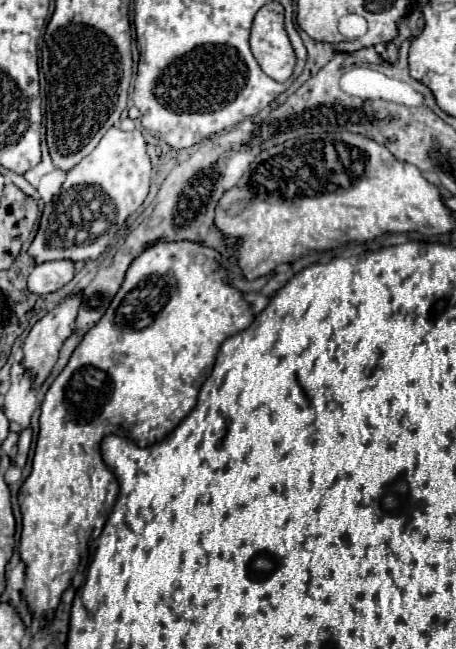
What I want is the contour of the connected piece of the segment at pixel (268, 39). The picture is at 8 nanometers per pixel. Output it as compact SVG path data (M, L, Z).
M267 3L253 19L251 51L261 69L275 81L287 81L295 67L293 47L283 27L283 7Z

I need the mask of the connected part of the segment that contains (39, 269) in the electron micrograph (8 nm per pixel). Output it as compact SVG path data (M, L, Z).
M65 259L41 263L29 275L29 291L35 295L49 295L67 285L73 279L73 275L75 275L73 263L67 263Z

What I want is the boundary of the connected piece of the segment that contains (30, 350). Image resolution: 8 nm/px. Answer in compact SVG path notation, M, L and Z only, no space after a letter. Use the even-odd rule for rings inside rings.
M73 293L69 295L63 303L59 303L57 307L53 307L51 311L47 311L47 315L43 319L39 319L33 329L29 331L25 343L23 343L23 365L33 371L35 375L35 387L39 387L51 373L55 361L57 361L57 355L59 355L59 349L61 345L65 343L65 339L69 339L73 335L73 329L75 329L75 317L77 317L77 311L79 311L79 305L81 305L81 295L79 293Z

